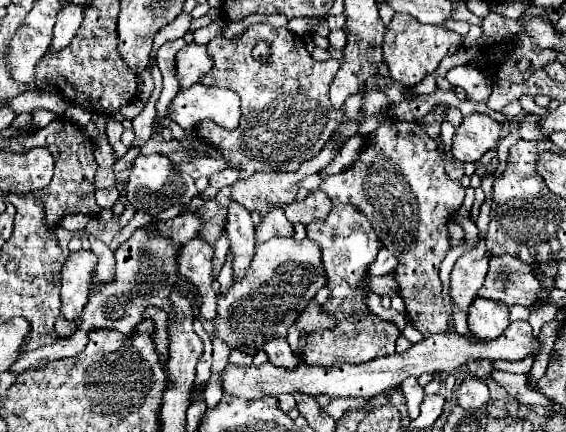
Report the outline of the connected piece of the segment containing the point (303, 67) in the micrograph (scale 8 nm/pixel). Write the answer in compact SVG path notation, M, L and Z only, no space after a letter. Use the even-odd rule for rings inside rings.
M256 23L256 25L248 27L248 31L238 41L214 37L208 43L208 53L210 53L214 65L212 65L210 73L206 73L200 79L200 83L236 91L240 95L242 115L240 115L240 125L232 131L218 127L218 123L214 123L214 121L200 121L200 123L196 123L194 133L200 141L222 151L222 157L228 161L228 167L240 171L238 179L248 179L252 173L258 173L258 171L264 171L264 173L296 171L300 167L300 163L312 159L326 145L332 131L340 125L340 121L344 117L344 109L334 111L334 107L330 107L330 99L328 99L328 87L330 87L340 63L334 59L328 59L322 63L314 61L314 57L306 51L304 39L298 37L296 33L290 33L286 27L272 29L268 25ZM260 39L266 39L270 43L270 51L272 51L270 63L266 63L266 65L258 63L250 55L250 47L254 47Z

